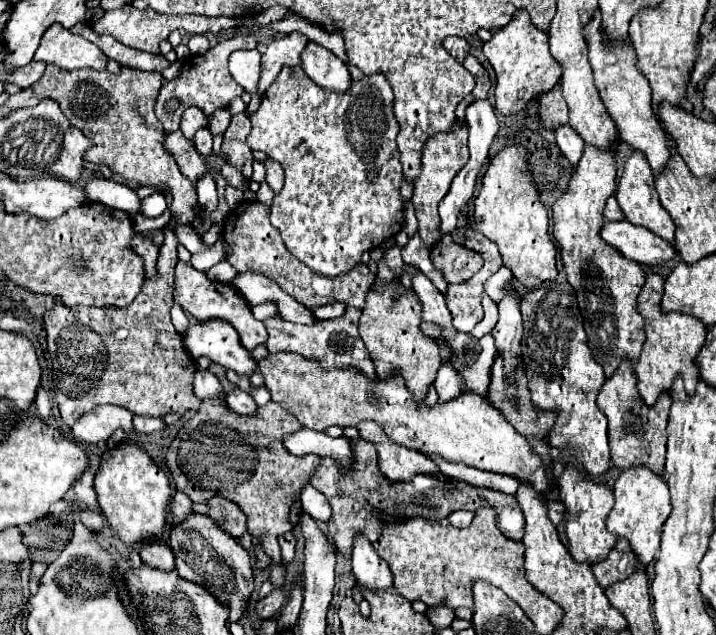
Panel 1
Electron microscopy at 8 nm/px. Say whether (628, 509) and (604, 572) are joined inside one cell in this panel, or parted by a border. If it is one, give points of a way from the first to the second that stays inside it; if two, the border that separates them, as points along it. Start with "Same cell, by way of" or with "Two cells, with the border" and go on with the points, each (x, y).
Two cells, with the border (618, 538), (628, 539), (628, 542), (631, 544), (632, 550), (635, 552), (636, 558), (638, 558), (640, 563)

